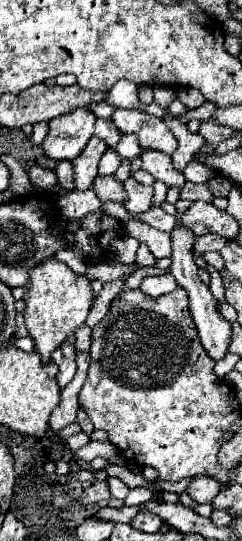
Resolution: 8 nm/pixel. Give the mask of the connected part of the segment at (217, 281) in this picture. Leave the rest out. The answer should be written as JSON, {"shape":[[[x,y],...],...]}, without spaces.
{"shape":[[[208,269],[208,271],[210,271],[210,291],[212,291],[212,295],[220,301],[226,301],[224,299],[224,281],[222,281],[220,273],[214,271],[214,269]]]}

